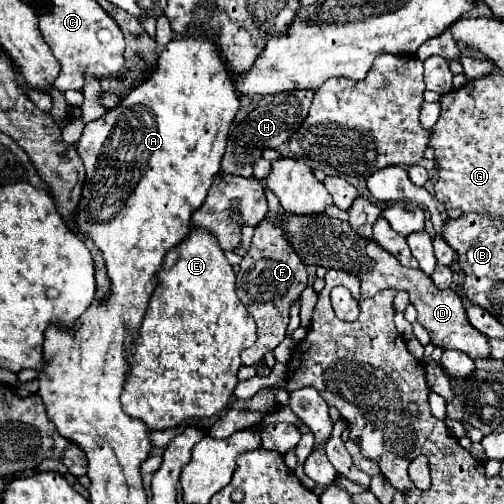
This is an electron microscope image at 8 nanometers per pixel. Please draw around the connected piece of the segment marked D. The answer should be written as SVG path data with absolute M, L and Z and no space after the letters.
M325 213L315 215L311 219L307 217L293 217L285 215L283 221L277 219L277 225L285 229L287 239L299 253L299 257L305 263L311 265L323 265L333 269L343 269L353 275L359 275L361 279L361 297L373 297L379 289L395 287L399 291L407 291L411 297L411 303L417 309L417 321L429 331L431 343L445 347L445 349L459 349L467 353L471 359L491 359L489 351L489 337L477 331L465 313L463 299L453 289L439 289L435 287L433 279L423 275L419 269L409 269L395 259L389 251L383 251L375 241L359 239L359 235L351 229L349 223L343 223L339 219L331 219Z

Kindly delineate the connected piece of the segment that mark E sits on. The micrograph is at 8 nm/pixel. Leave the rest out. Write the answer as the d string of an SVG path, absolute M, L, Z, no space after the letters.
M191 231L177 247L169 249L163 269L157 273L157 287L149 299L139 337L131 343L131 375L121 395L123 411L141 419L149 429L163 431L179 425L185 419L205 419L221 413L235 385L241 367L241 351L257 341L255 321L235 293L235 273L223 255L221 247L207 235L207 231Z

